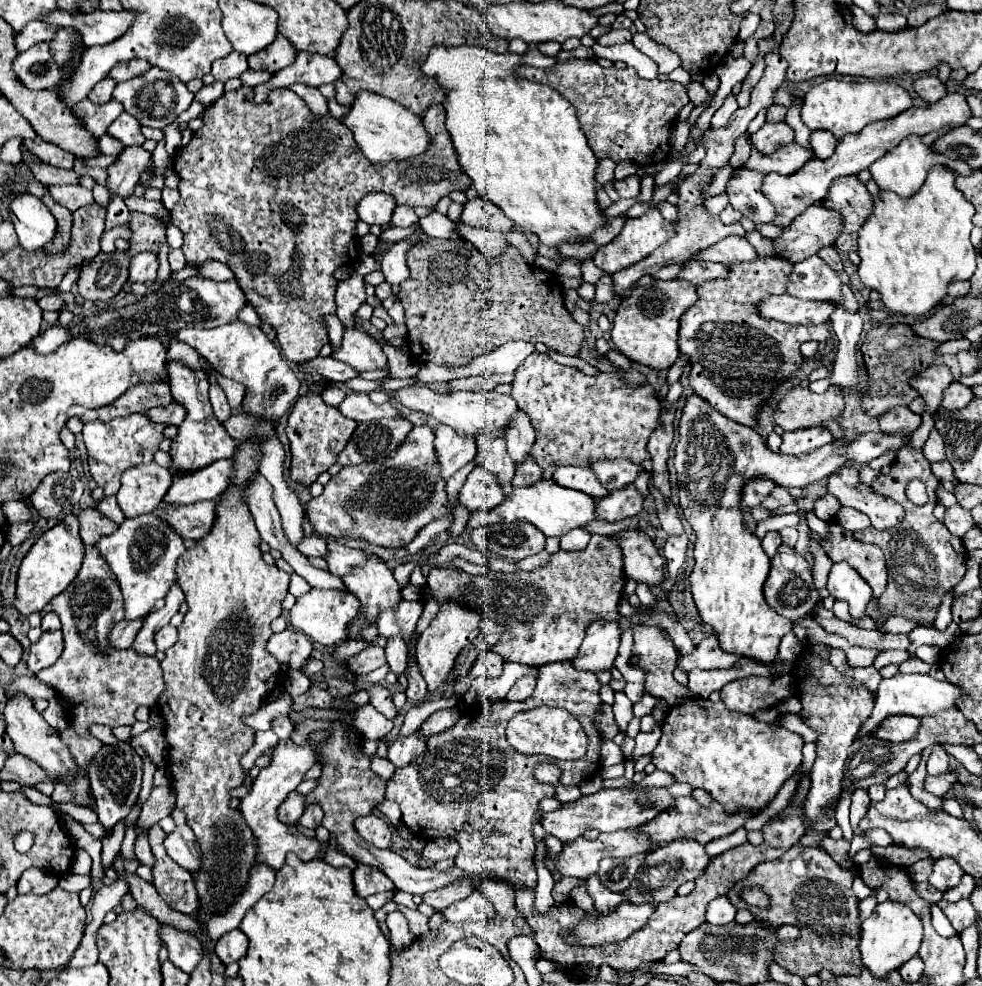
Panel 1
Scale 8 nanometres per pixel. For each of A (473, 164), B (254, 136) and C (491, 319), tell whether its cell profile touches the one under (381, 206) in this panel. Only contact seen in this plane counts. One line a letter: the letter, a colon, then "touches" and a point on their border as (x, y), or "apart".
A: apart
B: touches (371, 192)
C: apart

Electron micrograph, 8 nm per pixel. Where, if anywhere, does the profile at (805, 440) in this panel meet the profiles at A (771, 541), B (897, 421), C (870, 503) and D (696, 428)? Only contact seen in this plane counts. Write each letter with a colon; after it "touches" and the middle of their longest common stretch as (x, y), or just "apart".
A: apart
B: apart
C: apart
D: touches (807, 452)

